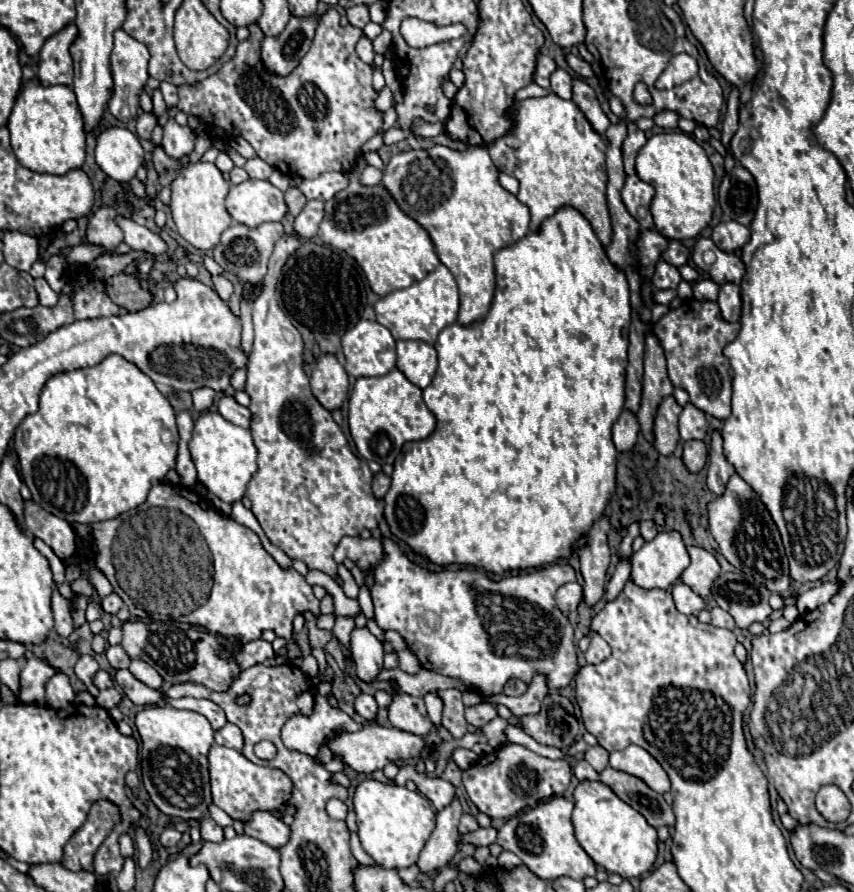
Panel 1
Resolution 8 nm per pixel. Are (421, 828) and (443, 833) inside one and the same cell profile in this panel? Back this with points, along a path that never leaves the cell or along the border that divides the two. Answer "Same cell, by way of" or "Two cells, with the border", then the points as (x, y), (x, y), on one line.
Two cells, with the border (417, 864), (420, 852), (424, 849), (426, 842), (430, 839), (430, 836), (434, 831), (436, 825), (437, 811)

